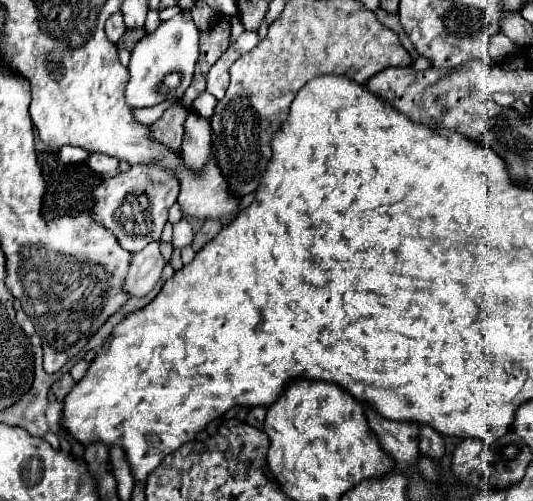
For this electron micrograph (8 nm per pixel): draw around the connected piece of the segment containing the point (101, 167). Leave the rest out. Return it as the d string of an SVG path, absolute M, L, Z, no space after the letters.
M91 154L87 158L87 166L93 172L101 174L101 176L109 176L109 174L113 174L119 168L119 160L113 158L113 156L107 156L107 154Z

